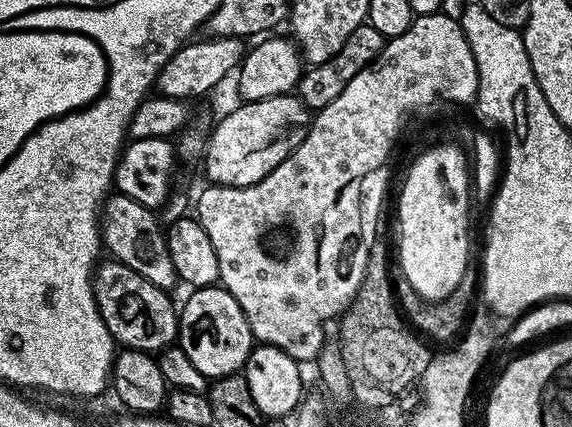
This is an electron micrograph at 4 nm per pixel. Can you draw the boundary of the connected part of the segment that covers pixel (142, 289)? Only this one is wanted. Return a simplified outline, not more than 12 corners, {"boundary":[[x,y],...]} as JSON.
{"boundary":[[118,259],[93,275],[106,334],[123,349],[161,353],[176,342],[164,288]]}

